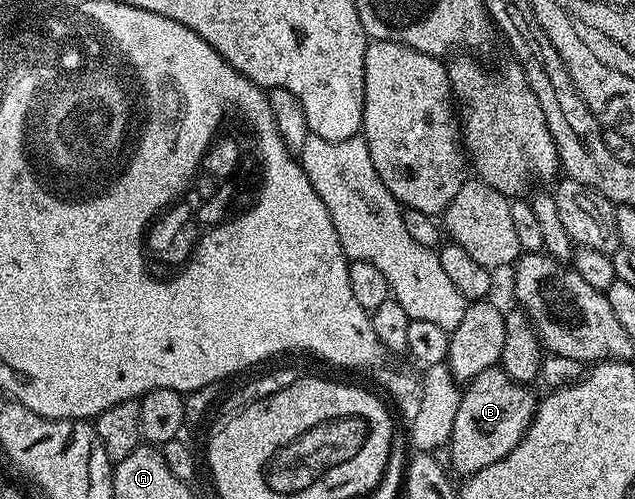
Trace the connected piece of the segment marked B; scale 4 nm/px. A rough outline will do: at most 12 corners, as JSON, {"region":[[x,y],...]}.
{"region":[[501,367],[461,390],[448,465],[469,475],[504,459],[536,397]]}

